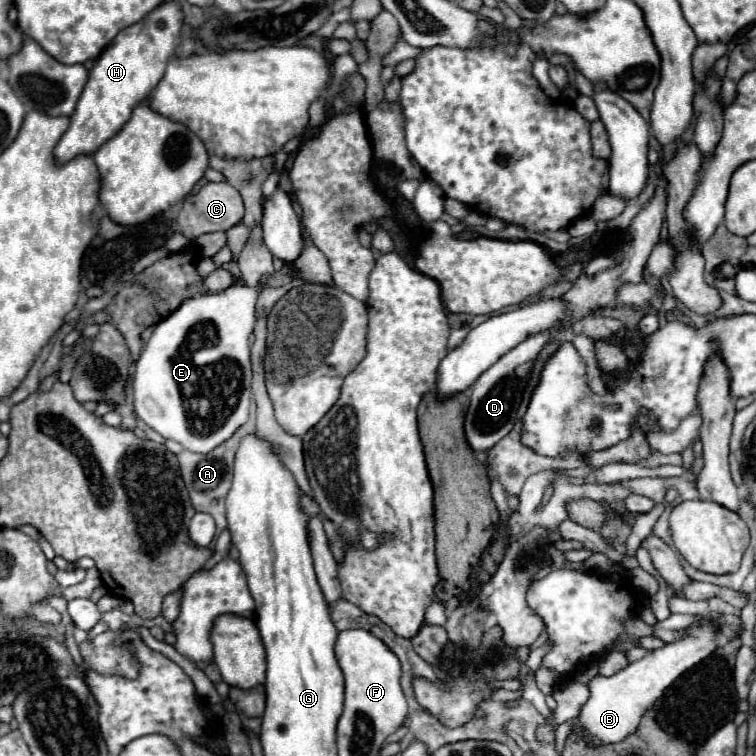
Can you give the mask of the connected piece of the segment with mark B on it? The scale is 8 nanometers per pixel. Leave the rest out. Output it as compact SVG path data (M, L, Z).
M690 626L686 638L652 650L646 658L628 664L614 676L594 676L588 684L590 698L582 706L572 728L580 730L590 746L606 746L626 740L636 732L642 714L650 710L650 706L654 706L654 702L664 694L666 686L670 686L680 674L690 670L690 666L696 666L714 652L716 638L718 634L712 626Z

